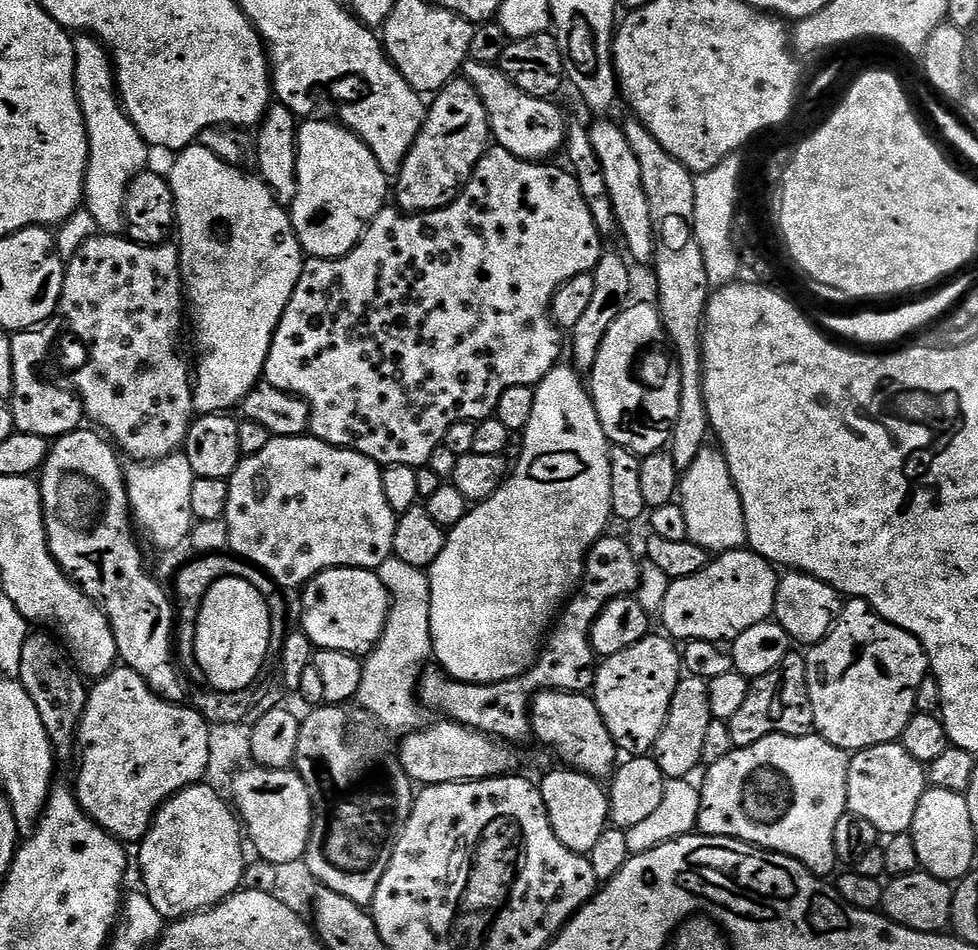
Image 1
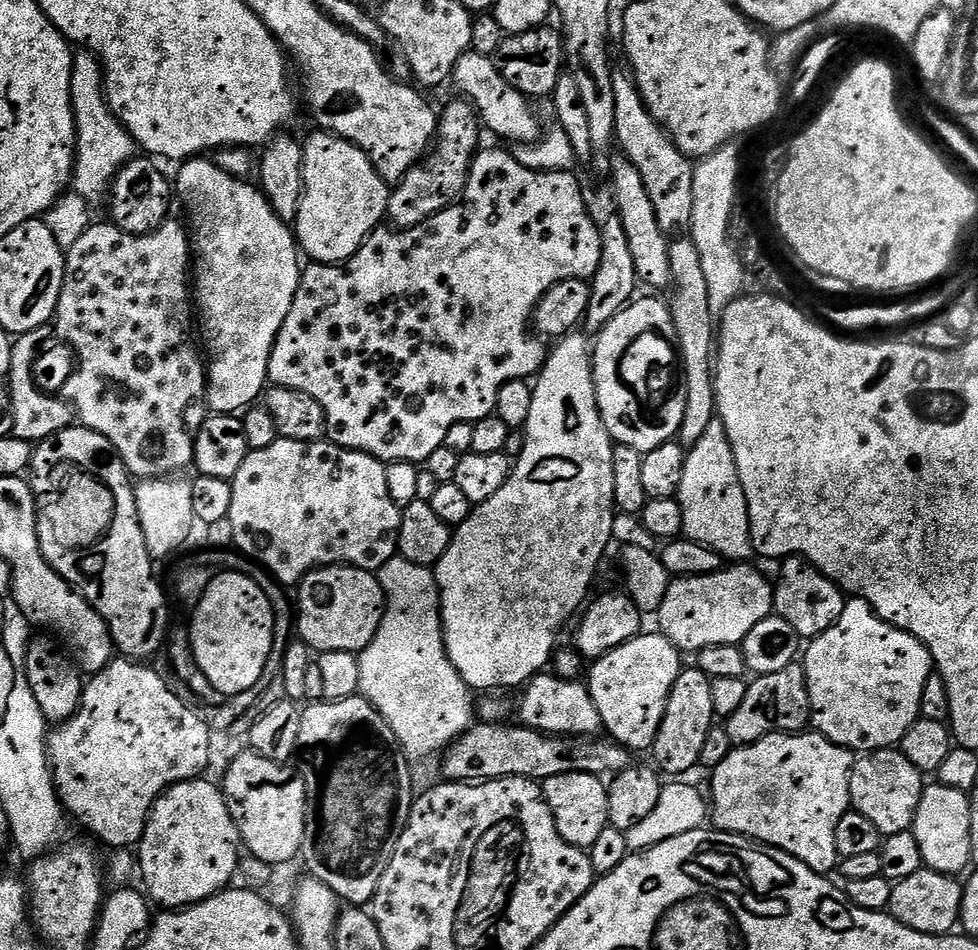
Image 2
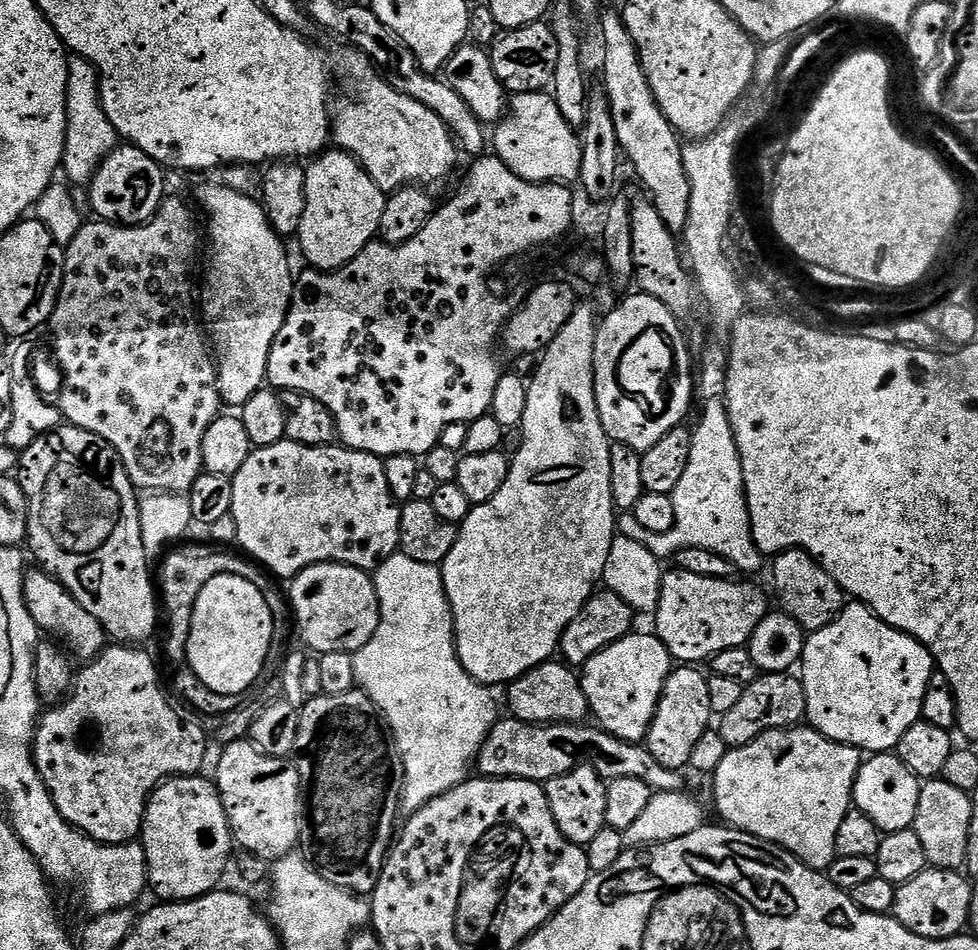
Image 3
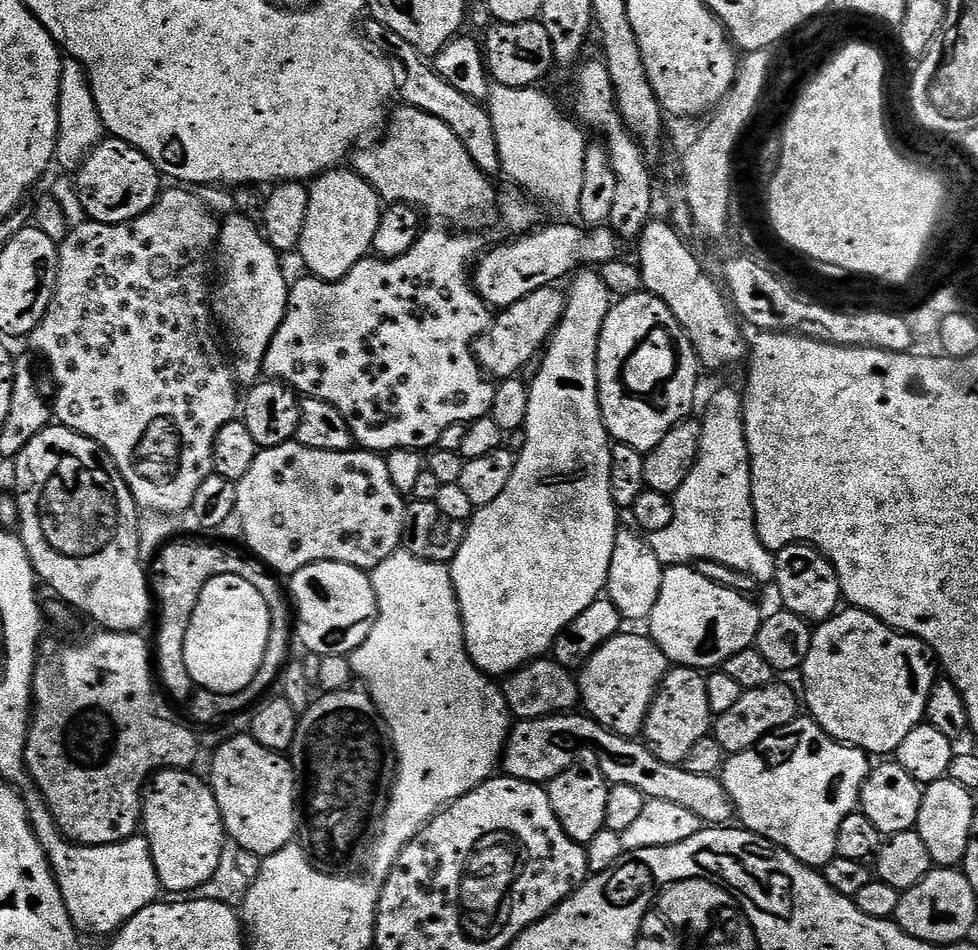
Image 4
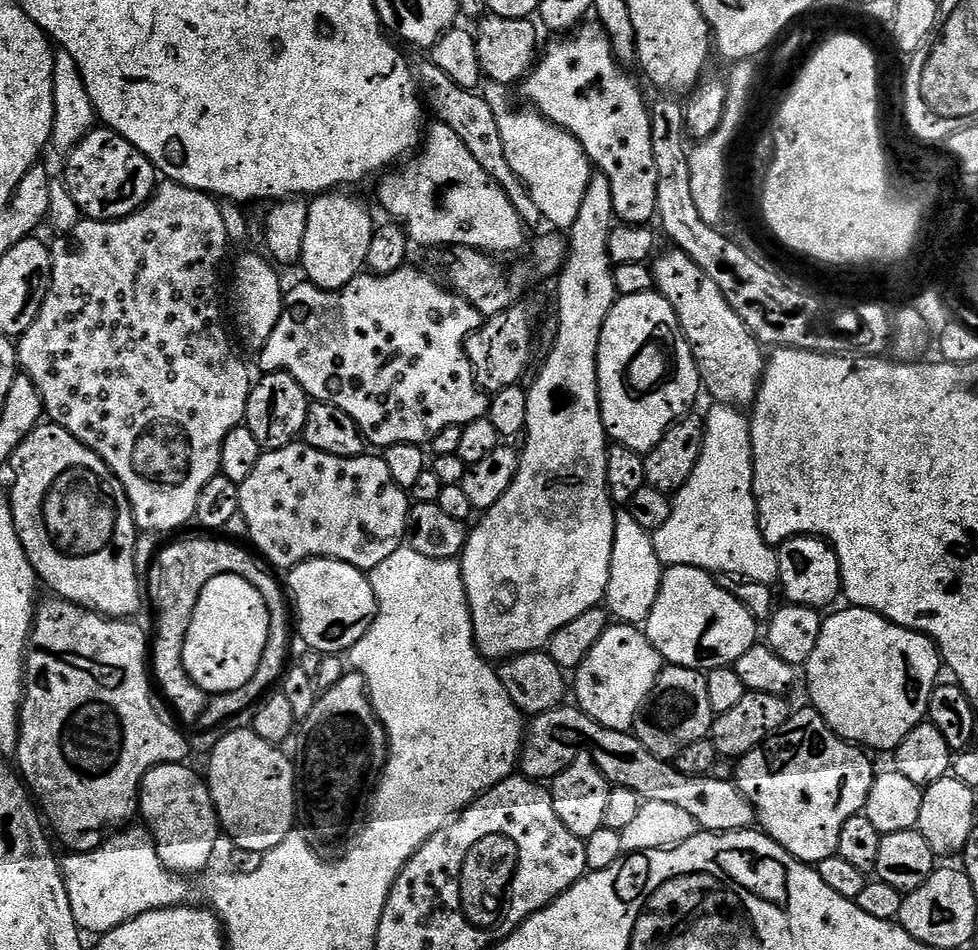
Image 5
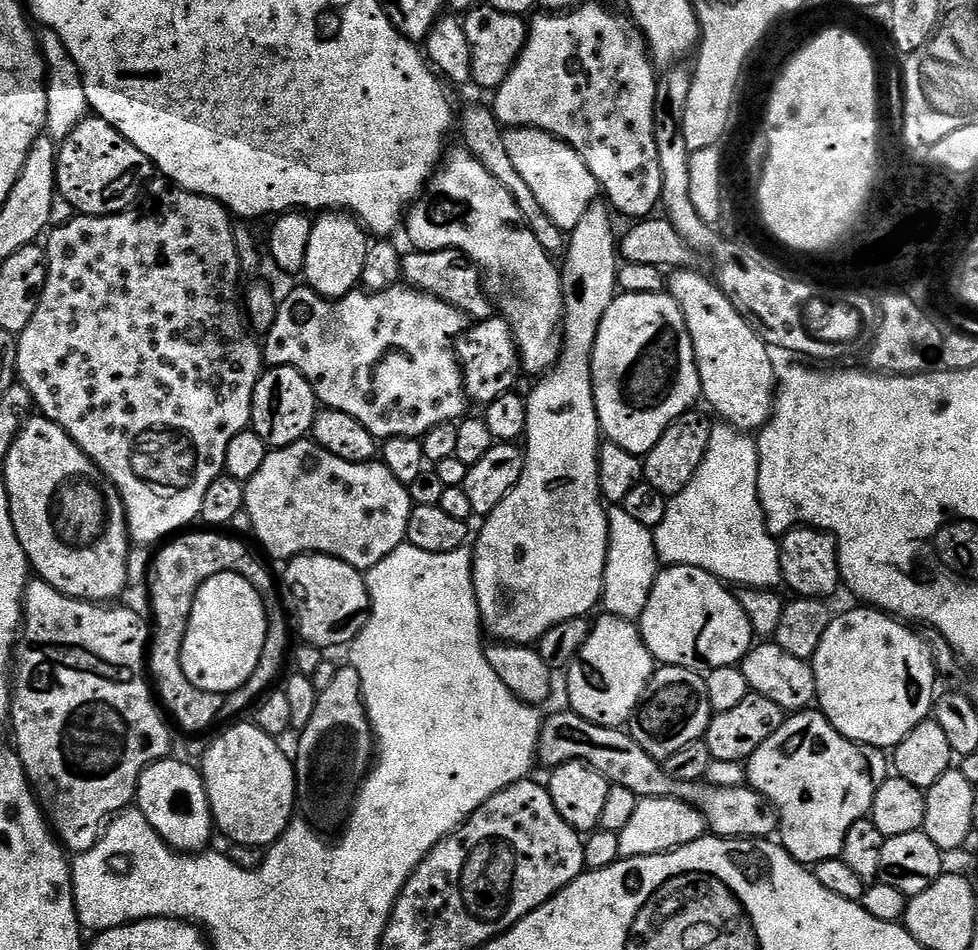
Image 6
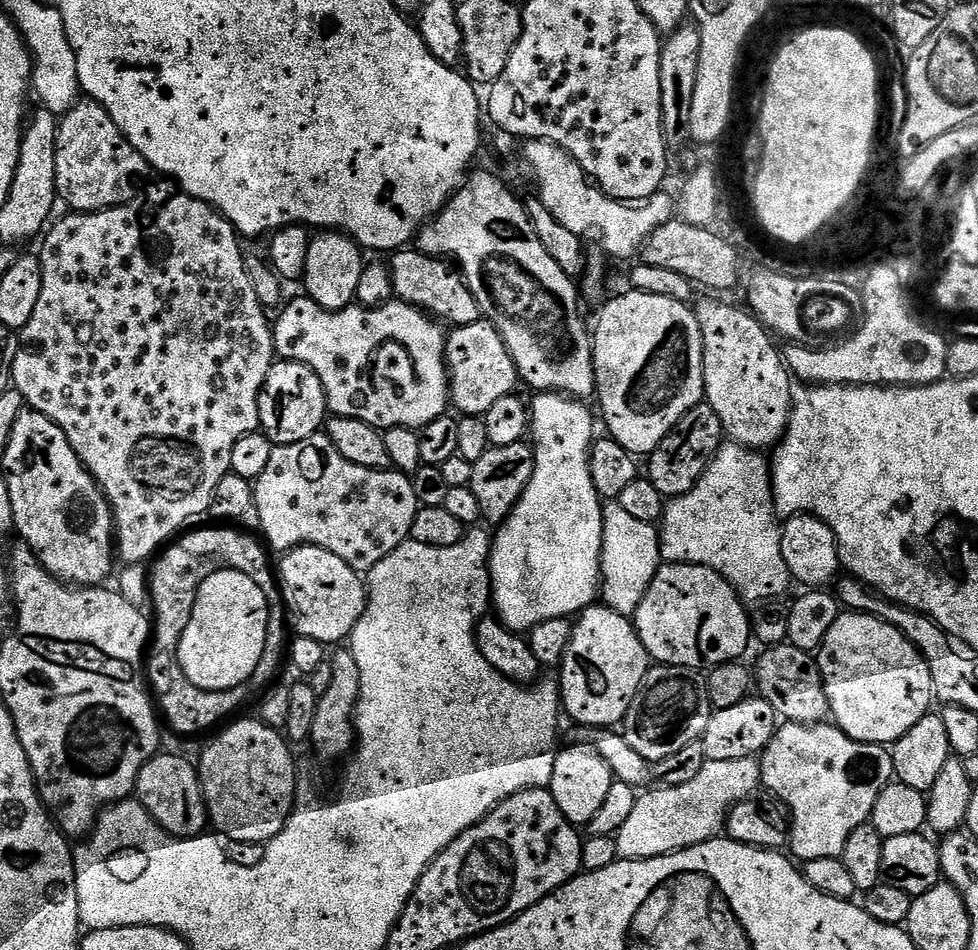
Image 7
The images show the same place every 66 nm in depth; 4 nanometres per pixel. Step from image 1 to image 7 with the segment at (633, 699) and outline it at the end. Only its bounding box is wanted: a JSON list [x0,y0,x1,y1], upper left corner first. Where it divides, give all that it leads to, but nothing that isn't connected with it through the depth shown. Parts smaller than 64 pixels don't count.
[558,602,650,729]

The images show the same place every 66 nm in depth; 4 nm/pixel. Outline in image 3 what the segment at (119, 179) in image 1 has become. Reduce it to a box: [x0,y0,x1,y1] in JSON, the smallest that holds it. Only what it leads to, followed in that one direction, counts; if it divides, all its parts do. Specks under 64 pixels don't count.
[63,55,118,186]

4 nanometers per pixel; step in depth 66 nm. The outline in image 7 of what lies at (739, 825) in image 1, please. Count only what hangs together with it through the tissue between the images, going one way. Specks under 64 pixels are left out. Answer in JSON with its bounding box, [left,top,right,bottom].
[759,722,894,862]

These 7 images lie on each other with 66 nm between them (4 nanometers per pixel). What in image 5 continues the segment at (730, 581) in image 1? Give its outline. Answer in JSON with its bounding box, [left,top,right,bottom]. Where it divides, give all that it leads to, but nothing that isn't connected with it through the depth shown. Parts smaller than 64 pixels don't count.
[646,564,758,674]

